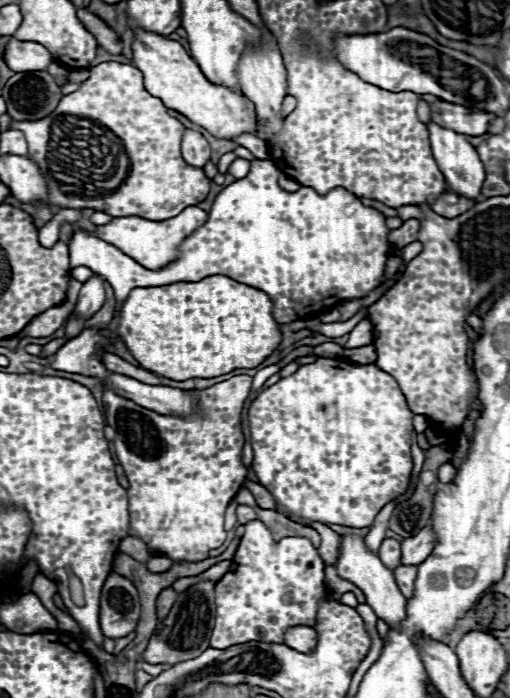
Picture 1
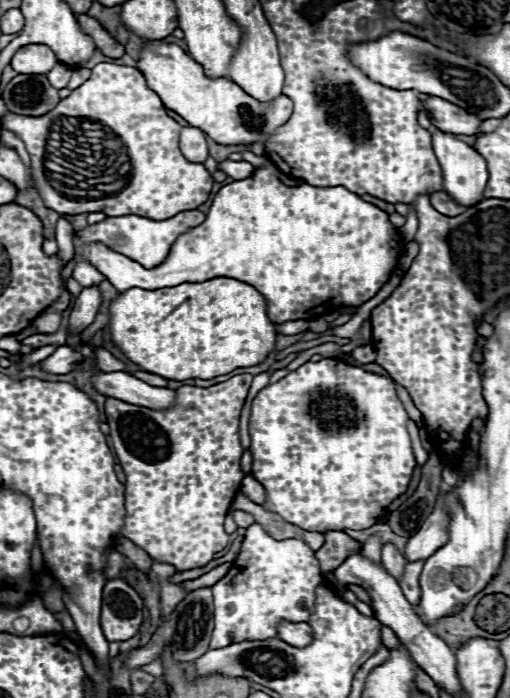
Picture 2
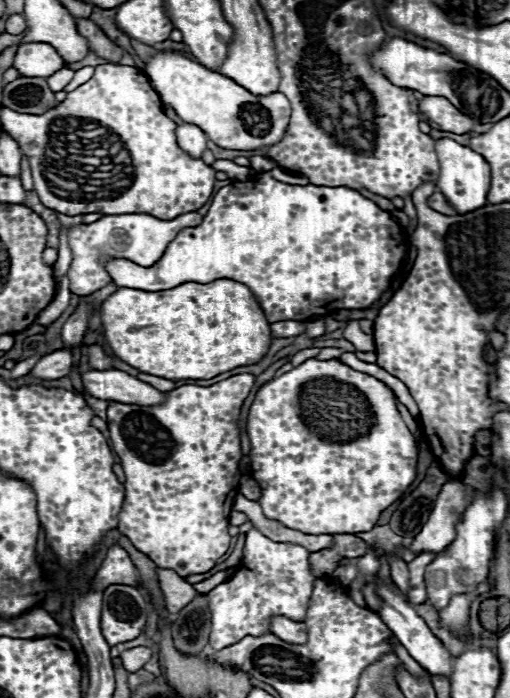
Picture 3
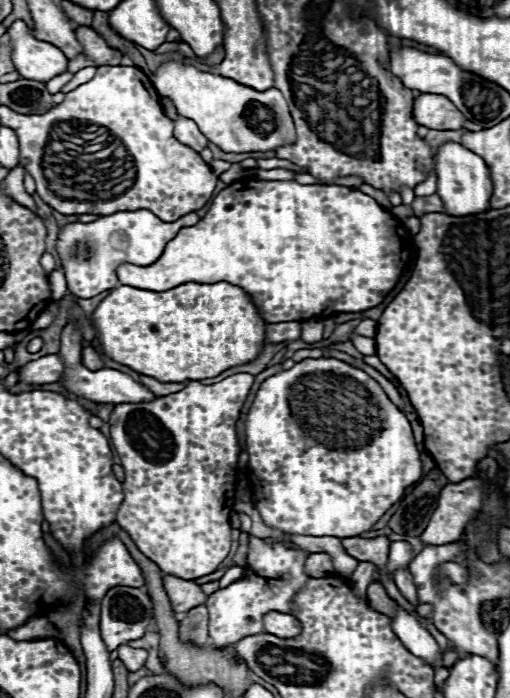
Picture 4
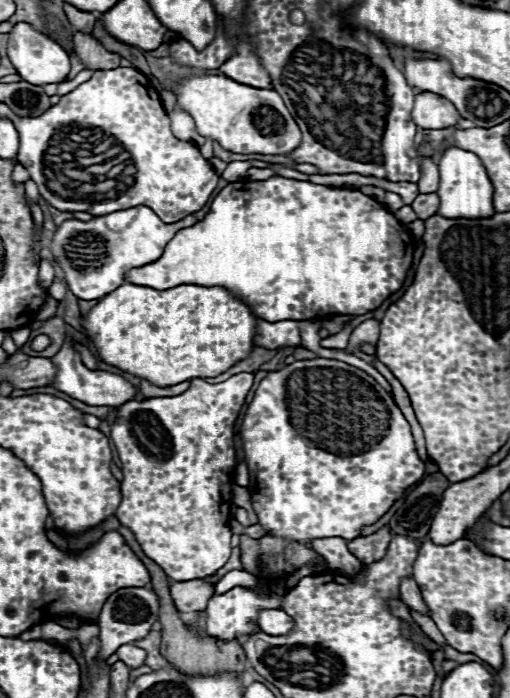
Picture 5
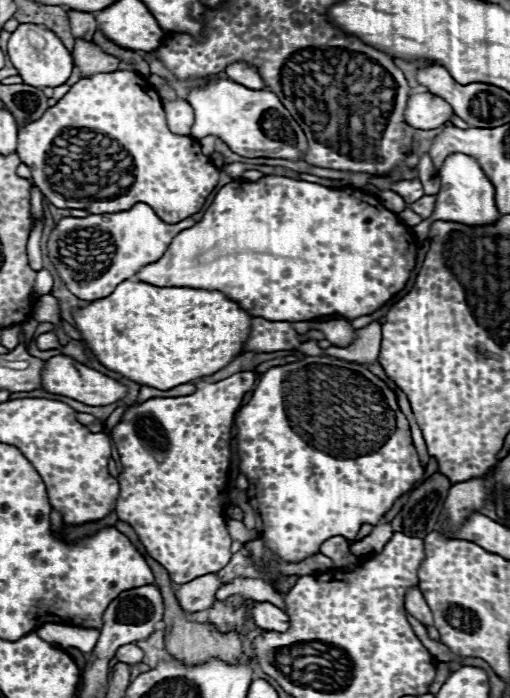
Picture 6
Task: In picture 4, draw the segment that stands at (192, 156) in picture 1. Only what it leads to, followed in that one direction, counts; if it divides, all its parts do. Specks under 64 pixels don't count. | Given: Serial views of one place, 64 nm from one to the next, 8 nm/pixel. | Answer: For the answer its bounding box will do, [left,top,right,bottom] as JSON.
[174,116,208,152]

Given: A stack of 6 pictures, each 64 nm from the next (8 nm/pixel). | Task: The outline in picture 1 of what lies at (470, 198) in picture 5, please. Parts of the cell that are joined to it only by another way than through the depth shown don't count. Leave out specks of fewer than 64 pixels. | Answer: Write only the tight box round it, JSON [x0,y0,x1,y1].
[426,120,486,198]

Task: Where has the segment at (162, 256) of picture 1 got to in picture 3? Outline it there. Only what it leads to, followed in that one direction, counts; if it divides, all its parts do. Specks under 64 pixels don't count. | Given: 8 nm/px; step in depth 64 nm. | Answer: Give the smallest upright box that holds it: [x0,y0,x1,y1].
[68,212,202,296]

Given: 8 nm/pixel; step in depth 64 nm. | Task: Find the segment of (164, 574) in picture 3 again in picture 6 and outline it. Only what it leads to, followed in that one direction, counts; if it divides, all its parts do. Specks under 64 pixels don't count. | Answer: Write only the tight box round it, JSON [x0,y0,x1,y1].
[176,574,224,612]

